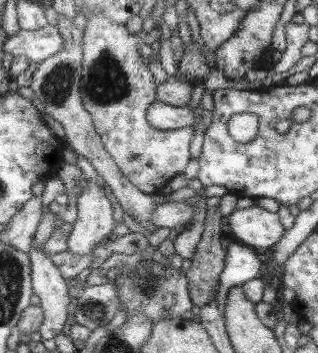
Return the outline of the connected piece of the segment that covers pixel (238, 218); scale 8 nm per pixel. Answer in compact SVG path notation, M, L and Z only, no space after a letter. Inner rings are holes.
M256 205L234 210L228 216L230 232L236 240L250 248L272 249L282 235L282 225L278 223L276 212L264 211Z

